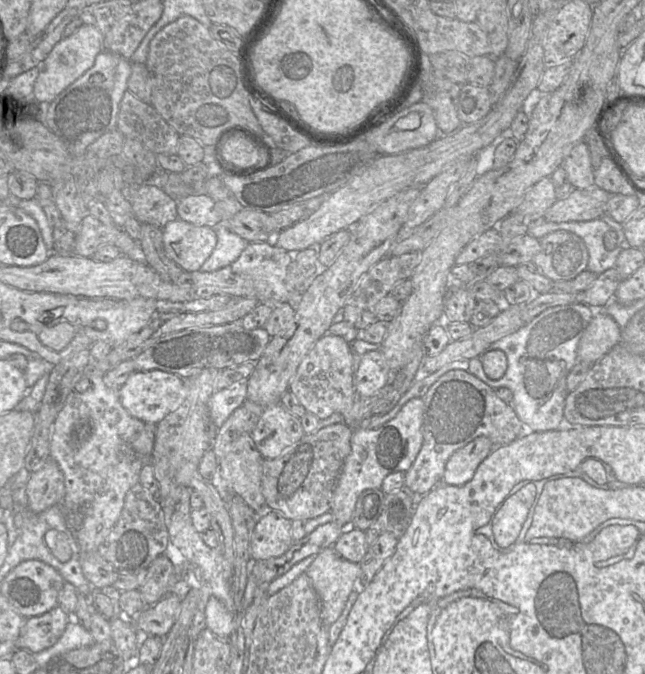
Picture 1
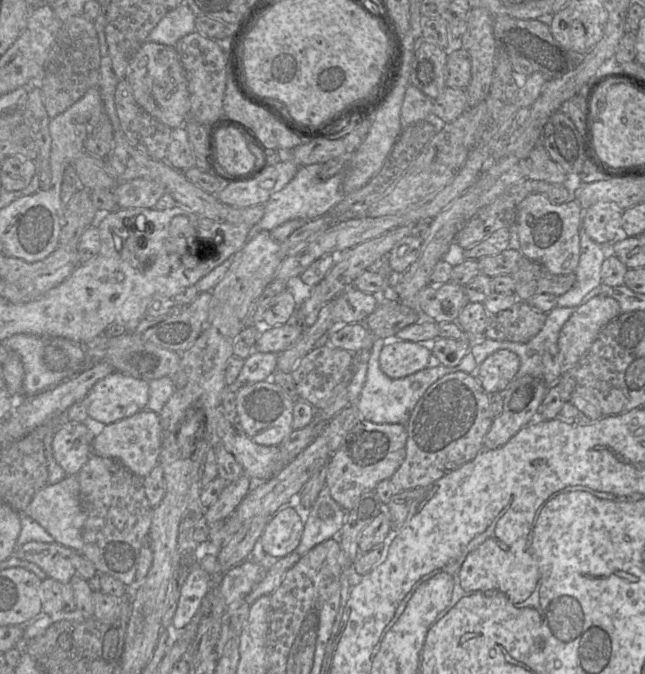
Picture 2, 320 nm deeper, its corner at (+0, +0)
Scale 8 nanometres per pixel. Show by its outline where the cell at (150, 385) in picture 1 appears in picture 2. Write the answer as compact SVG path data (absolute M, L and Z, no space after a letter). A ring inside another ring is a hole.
M114 371L99 380L82 400L87 406L89 422L108 425L146 409L149 399L149 382Z

